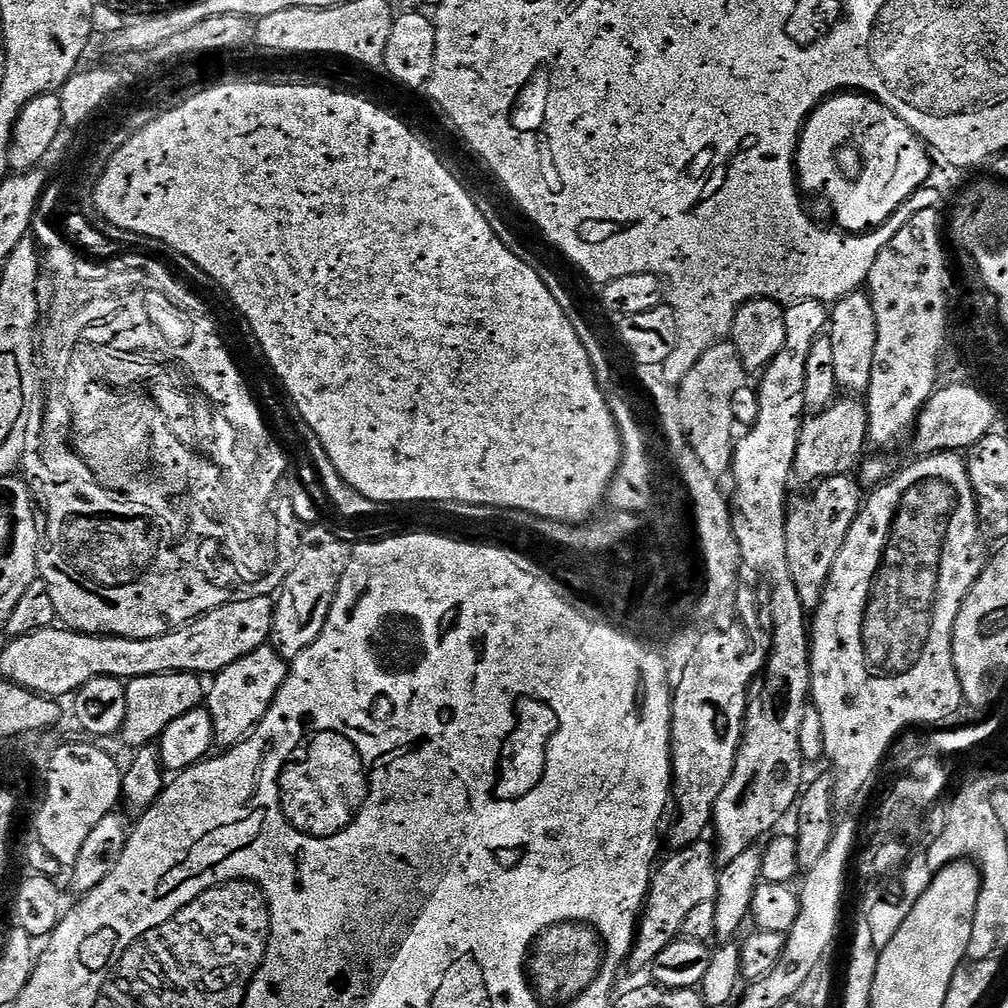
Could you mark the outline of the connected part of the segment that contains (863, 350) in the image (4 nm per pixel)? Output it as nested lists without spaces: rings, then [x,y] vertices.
[[[867,291],[851,292],[849,296],[843,296],[831,305],[830,335],[834,342],[834,378],[837,385],[848,394],[867,393],[878,346],[878,318],[872,305],[872,297]]]

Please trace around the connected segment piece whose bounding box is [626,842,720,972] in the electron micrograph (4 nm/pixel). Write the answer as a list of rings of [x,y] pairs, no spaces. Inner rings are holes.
[[[697,842],[688,847],[673,851],[668,861],[655,869],[652,884],[648,888],[648,899],[644,901],[644,911],[638,921],[636,943],[626,964],[640,972],[655,965],[658,954],[666,950],[684,931],[684,923],[690,912],[702,902],[715,900],[719,888],[720,873],[716,863],[716,850],[711,843]]]

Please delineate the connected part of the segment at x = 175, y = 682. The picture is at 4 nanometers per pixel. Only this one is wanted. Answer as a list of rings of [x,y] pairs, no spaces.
[[[167,672],[154,674],[127,681],[126,687],[126,722],[122,739],[132,747],[132,750],[147,748],[174,722],[174,718],[182,718],[190,710],[201,707],[206,700],[206,684],[195,672]]]

